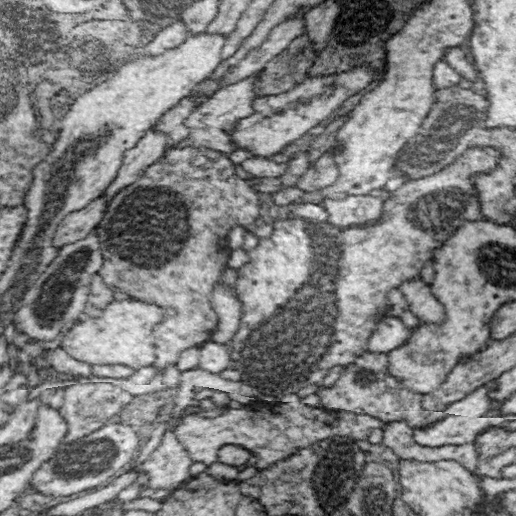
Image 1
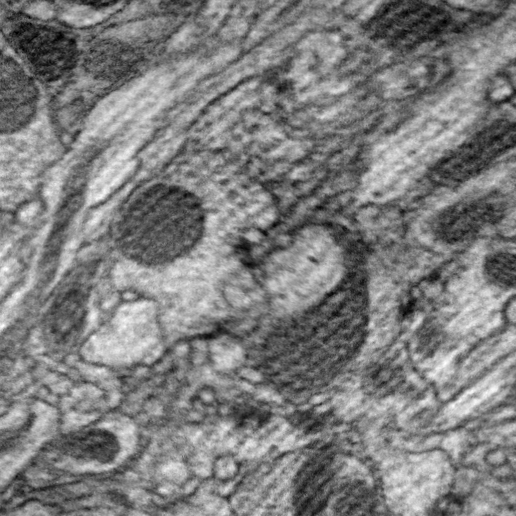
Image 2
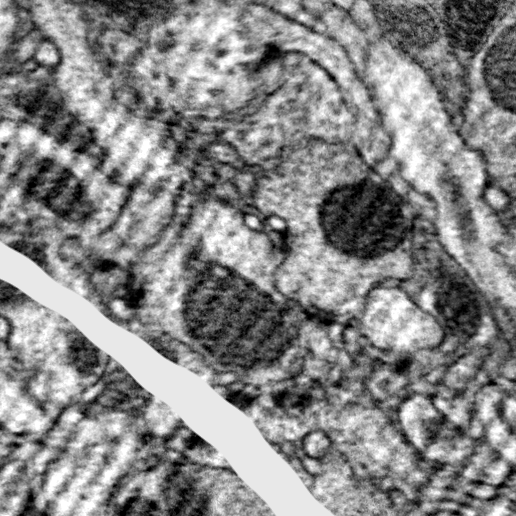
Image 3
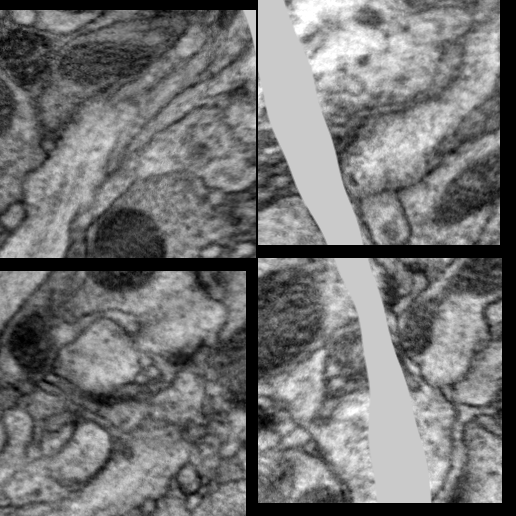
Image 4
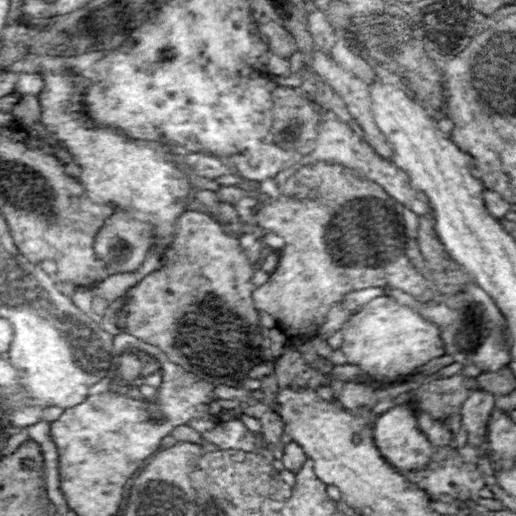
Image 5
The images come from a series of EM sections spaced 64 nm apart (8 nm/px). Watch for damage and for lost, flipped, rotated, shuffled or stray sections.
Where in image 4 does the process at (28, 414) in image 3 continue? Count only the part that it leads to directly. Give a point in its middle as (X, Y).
(480, 389)

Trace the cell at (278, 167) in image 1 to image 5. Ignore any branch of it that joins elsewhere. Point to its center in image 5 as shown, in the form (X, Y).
(208, 166)

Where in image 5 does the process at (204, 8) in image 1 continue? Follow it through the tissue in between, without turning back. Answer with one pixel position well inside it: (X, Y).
(322, 37)

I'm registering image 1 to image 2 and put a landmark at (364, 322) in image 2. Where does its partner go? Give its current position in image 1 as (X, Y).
(333, 321)

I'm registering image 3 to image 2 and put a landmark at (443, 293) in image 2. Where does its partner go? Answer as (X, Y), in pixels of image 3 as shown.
(89, 285)

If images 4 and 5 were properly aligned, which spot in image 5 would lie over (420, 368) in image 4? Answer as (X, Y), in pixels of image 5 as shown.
(87, 387)

